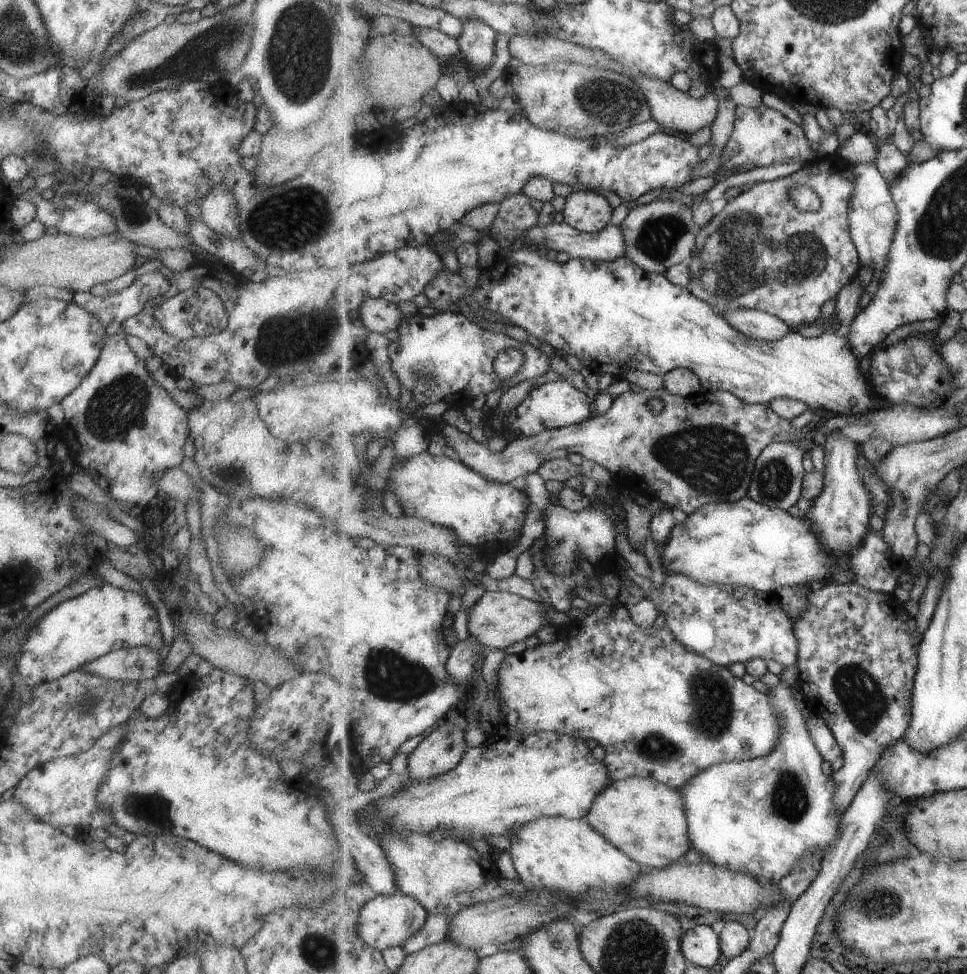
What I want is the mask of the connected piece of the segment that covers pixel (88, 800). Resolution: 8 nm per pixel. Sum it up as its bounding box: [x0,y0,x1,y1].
[11,723,126,832]

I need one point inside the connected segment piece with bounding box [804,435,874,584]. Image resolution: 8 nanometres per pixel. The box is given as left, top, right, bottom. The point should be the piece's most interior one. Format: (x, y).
(840, 514)

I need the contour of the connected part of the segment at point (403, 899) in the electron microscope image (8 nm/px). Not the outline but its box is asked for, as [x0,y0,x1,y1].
[358,890,430,951]

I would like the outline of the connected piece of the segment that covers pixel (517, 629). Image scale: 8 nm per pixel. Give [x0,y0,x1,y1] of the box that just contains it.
[467,591,545,650]

